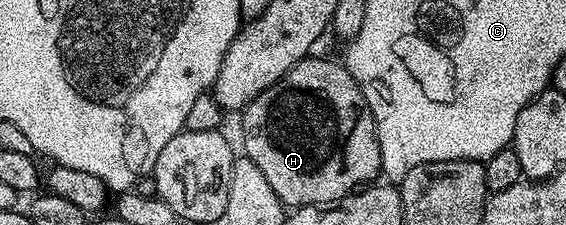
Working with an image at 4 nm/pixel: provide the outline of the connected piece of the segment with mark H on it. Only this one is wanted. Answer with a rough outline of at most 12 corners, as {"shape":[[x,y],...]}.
{"shape":[[309,55],[244,108],[243,152],[286,207],[381,176],[374,115]]}

